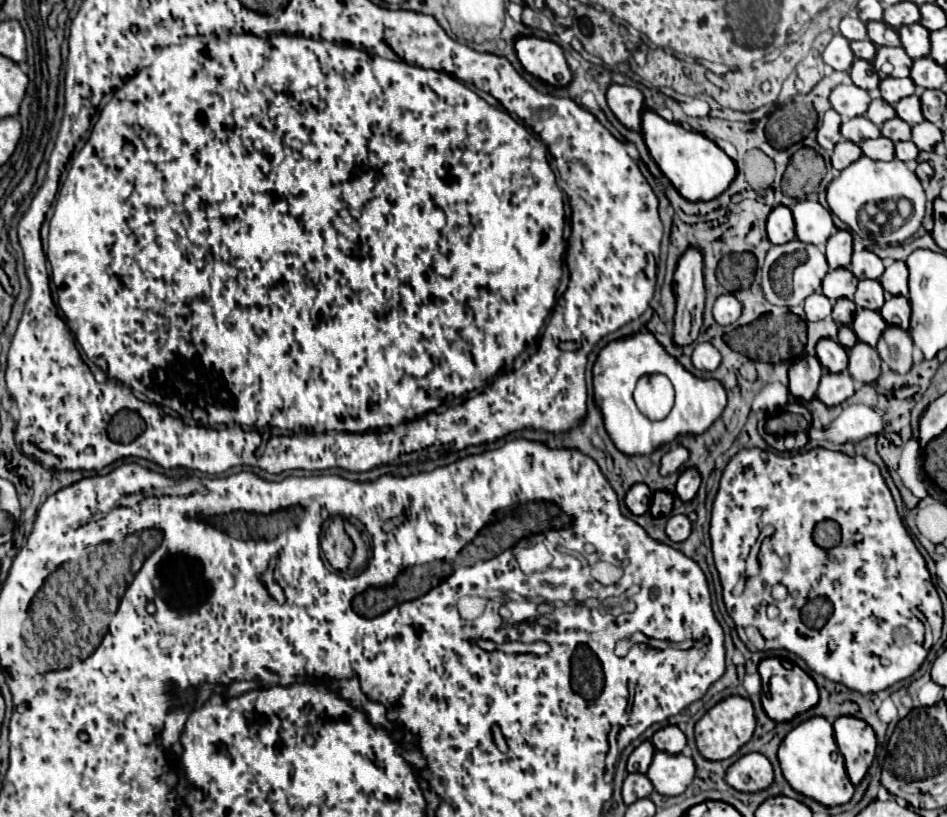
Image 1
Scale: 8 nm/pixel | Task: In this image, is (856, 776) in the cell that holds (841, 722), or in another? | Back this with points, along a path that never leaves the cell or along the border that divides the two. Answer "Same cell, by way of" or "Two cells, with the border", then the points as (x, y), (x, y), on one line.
Same cell, by way of (852, 767)

